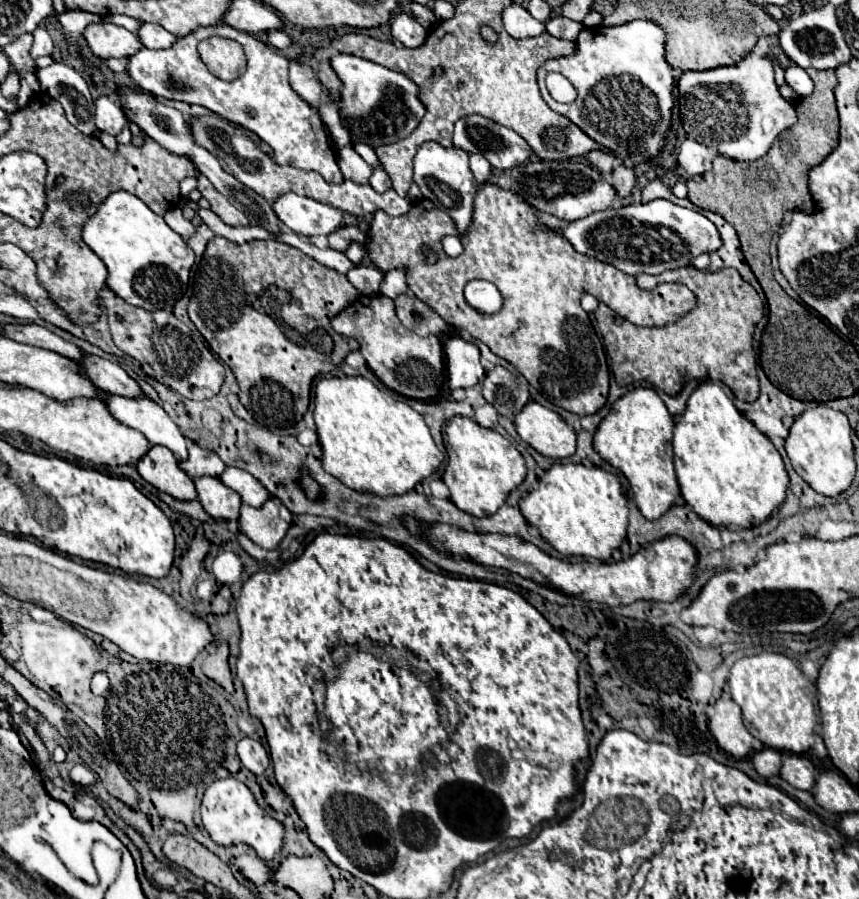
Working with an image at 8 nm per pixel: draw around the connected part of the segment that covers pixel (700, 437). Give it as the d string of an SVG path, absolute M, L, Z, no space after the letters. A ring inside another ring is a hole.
M703 381L695 387L687 401L687 409L679 417L673 431L673 463L681 495L685 503L713 527L755 527L769 519L785 499L789 475L775 445L731 403L719 385Z

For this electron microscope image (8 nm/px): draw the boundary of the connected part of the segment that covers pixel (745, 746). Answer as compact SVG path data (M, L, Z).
M723 693L715 705L709 719L709 729L717 739L719 747L729 751L733 757L741 759L753 751L753 737L745 729L741 719L739 705L731 699L729 693Z

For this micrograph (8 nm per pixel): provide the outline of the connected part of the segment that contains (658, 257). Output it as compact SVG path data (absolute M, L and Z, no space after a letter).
M665 199L627 207L609 207L551 231L567 239L577 253L609 263L631 277L641 273L659 275L663 271L679 269L689 265L697 255L713 253L721 247L719 231L705 215Z

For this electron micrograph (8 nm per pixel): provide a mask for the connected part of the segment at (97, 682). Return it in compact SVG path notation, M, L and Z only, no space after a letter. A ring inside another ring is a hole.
M95 673L91 679L91 691L93 695L105 695L109 689L109 679L105 673Z

